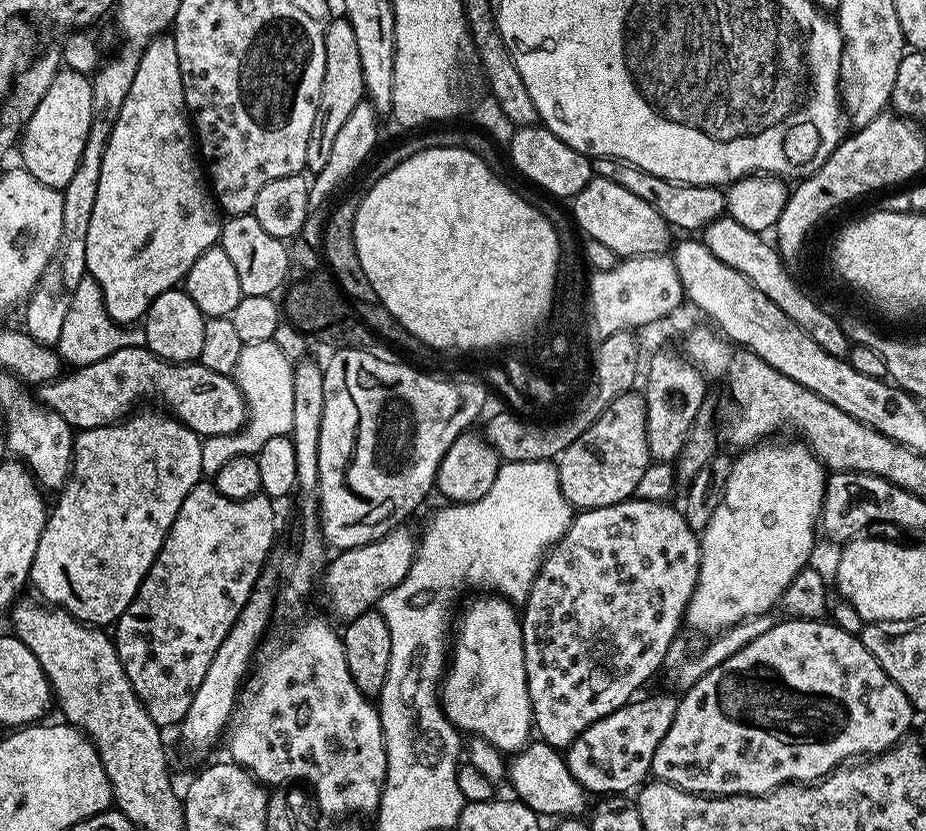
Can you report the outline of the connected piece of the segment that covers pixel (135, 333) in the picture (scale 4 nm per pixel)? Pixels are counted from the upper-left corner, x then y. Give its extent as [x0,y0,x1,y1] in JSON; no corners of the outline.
[58,278,145,366]

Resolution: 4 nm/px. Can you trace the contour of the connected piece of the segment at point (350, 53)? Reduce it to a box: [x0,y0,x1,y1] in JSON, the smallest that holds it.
[305,18,366,174]

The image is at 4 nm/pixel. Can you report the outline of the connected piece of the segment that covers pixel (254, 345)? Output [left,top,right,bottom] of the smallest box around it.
[202,340,294,477]

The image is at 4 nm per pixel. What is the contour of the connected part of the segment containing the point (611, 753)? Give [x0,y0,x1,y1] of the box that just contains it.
[568,691,680,793]

